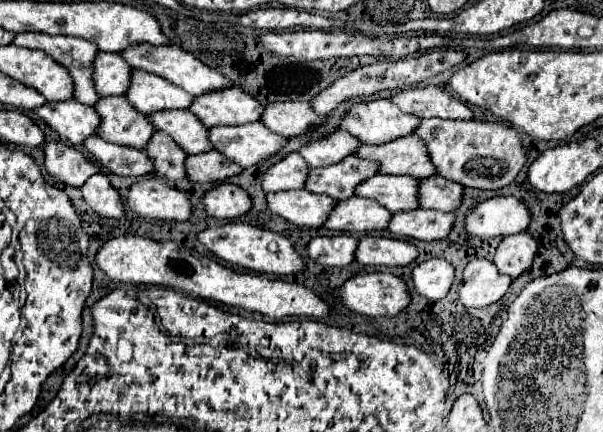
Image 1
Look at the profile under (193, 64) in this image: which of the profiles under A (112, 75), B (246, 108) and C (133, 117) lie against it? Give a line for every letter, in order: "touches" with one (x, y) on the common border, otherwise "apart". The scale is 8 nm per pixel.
A: touches (126, 60)
B: touches (213, 90)
C: apart

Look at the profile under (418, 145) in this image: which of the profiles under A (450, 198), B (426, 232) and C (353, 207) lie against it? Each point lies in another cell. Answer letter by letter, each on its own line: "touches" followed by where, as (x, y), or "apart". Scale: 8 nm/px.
A: touches (428, 177)
B: apart
C: apart

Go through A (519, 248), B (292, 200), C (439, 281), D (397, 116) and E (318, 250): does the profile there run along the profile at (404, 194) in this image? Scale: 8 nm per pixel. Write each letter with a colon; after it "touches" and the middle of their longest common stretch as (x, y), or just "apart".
A: apart
B: apart
C: apart
D: apart
E: apart

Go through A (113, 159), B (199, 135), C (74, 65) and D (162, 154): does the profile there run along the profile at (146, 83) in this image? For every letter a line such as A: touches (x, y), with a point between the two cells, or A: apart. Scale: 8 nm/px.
A: apart
B: touches (169, 109)
C: apart
D: apart

